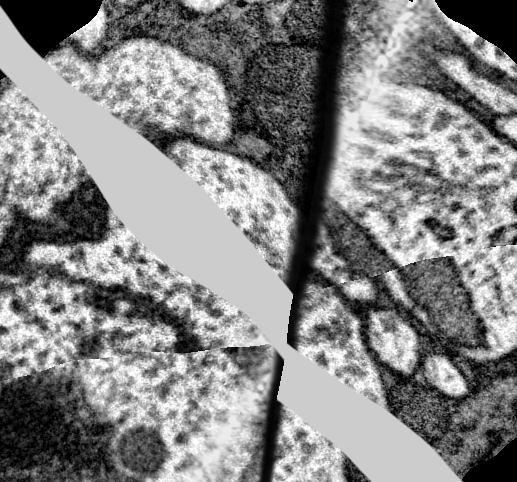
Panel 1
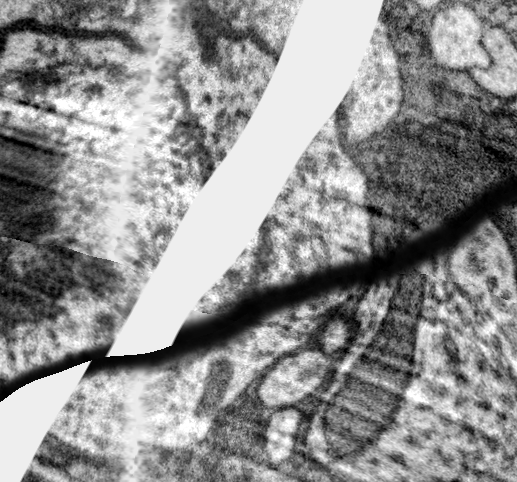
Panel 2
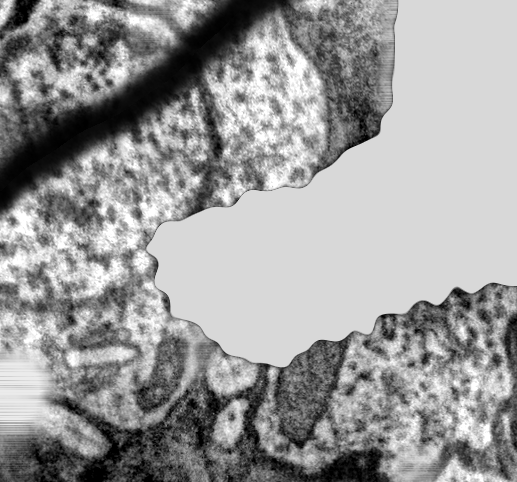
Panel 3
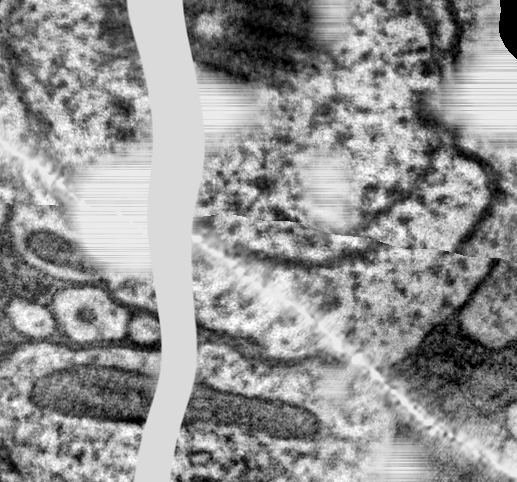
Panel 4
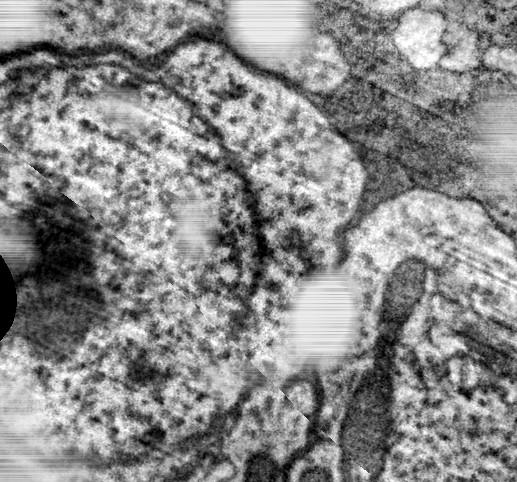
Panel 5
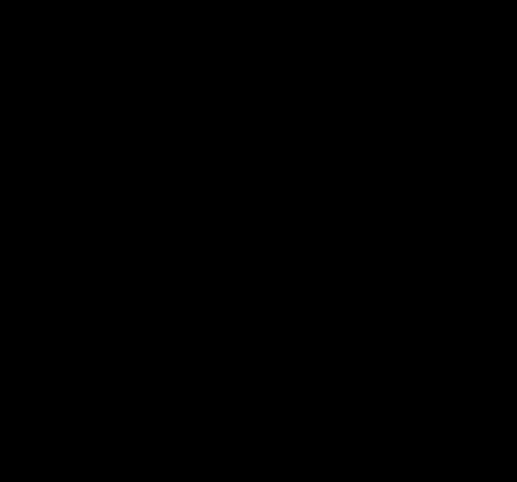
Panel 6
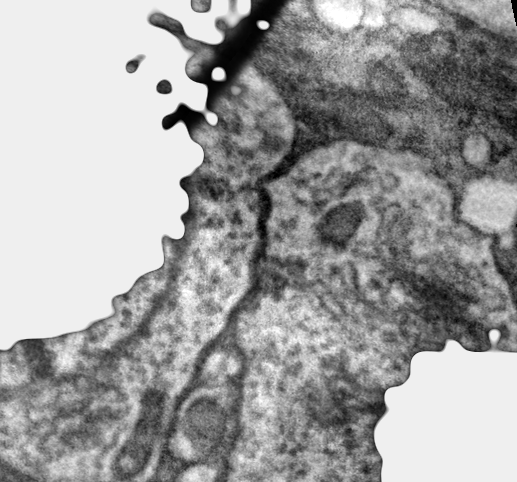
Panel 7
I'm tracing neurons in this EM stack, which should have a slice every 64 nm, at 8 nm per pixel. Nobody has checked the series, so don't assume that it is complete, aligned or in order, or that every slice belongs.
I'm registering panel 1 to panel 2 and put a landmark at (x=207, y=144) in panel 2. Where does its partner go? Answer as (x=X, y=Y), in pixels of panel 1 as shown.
(x=135, y=286)

